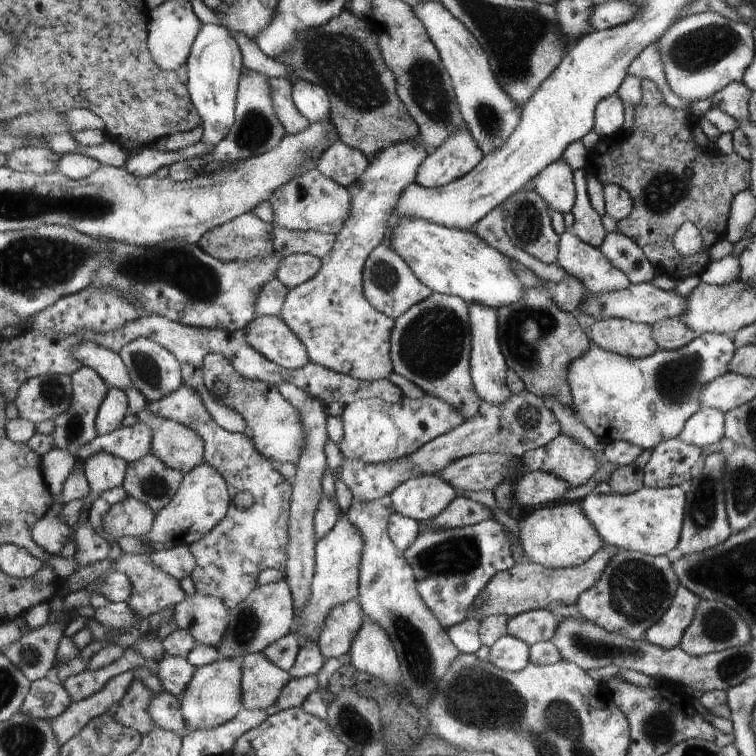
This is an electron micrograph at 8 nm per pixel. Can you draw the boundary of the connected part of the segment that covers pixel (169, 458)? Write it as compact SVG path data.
M144 406L137 414L153 430L152 454L167 466L184 474L205 462L203 438L181 422L153 414Z

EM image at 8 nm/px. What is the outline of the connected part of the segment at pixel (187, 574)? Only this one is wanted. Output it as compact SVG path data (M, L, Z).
M178 546L173 550L163 550L163 552L153 552L150 558L161 570L165 570L181 582L187 578L191 579L191 574L197 568L197 560L195 560L195 556L188 546Z

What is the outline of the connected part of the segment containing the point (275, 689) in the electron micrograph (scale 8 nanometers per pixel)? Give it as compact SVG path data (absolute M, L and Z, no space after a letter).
M251 653L241 660L243 700L247 710L266 710L276 704L283 688L292 679L263 653Z

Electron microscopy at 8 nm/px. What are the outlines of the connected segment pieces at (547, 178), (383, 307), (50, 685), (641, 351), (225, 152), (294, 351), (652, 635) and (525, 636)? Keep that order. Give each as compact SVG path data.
M559 159L550 164L536 178L537 192L548 206L560 213L572 212L576 206L576 176L565 160Z
M380 244L371 252L364 268L364 295L368 297L373 308L396 319L416 304L433 296L433 293L433 289L429 288L392 248Z
M40 678L37 682L32 682L29 694L19 712L52 721L63 714L71 703L71 696L62 684L48 678Z
M611 318L587 324L586 331L601 348L629 358L647 358L661 349L653 338L652 325L648 324Z
M246 67L240 80L236 102L236 117L236 123L225 137L225 140L213 147L212 161L247 160L247 158L253 158L253 156L259 156L259 154L265 154L265 152L277 148L283 142L283 138L287 136L286 128L279 120L279 116L277 116L277 112L273 107L273 96L271 96L271 86L269 86L267 76Z
M261 316L245 328L249 346L282 367L299 370L309 364L305 344L281 316Z
M683 586L677 587L672 604L665 611L665 616L647 631L647 640L665 650L679 646L683 630L689 626L689 622L695 614L697 600L699 597L690 590Z
M539 609L510 618L507 632L532 647L538 642L552 641L561 626L559 622L561 618L551 610Z

